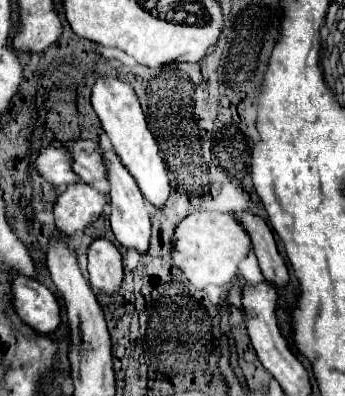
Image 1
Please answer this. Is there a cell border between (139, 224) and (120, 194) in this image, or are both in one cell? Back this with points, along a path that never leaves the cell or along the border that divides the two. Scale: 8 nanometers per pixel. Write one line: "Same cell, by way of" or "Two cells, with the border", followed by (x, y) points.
Same cell, by way of (131, 209)

